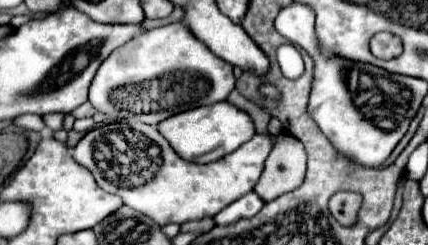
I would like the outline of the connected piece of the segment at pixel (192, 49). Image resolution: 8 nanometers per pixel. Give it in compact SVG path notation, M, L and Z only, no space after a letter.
M169 23L149 29L127 41L123 47L115 49L97 69L97 75L89 87L89 103L99 113L119 113L121 109L109 101L109 93L113 93L113 89L137 89L137 93L145 97L149 81L161 81L165 73L173 73L173 115L193 107L225 101L235 87L233 67L227 61L211 53L211 49L193 33L189 33L183 23Z

